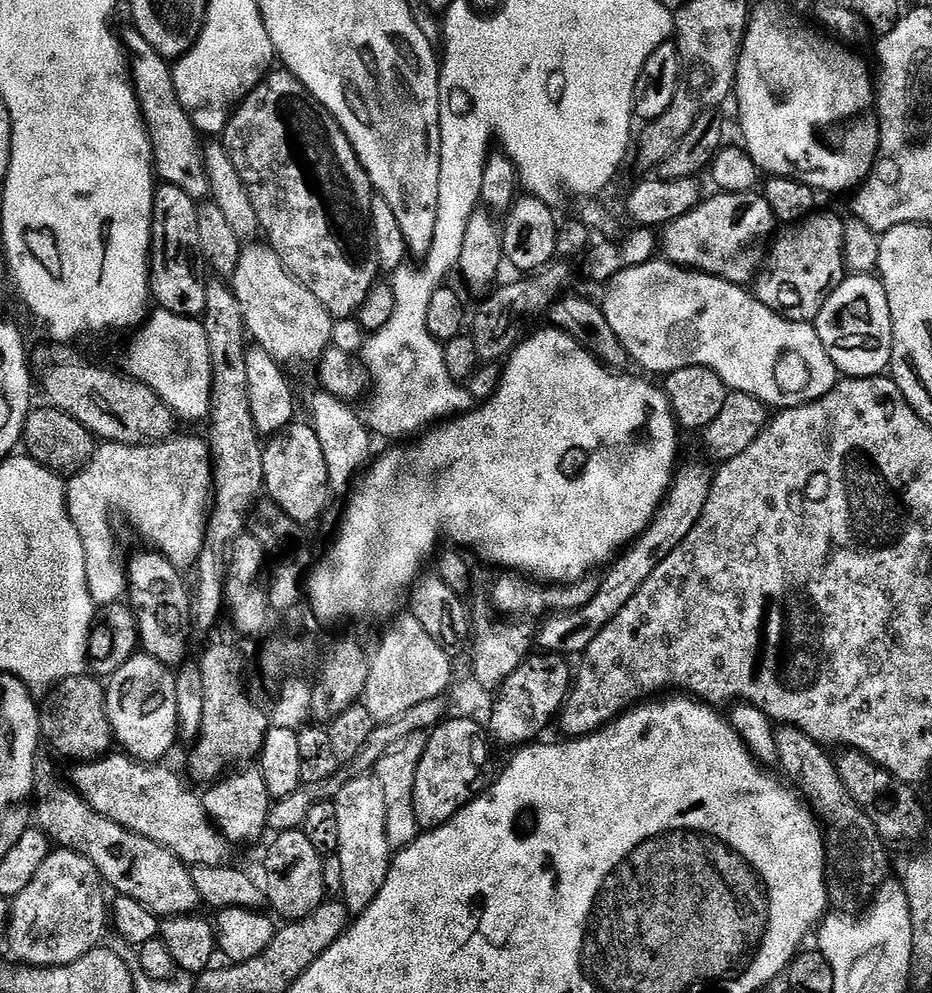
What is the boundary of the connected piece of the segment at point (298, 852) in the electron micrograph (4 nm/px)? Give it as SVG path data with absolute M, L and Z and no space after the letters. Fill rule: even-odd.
M289 830L287 832L278 832L271 837L272 845L268 848L268 853L264 856L264 880L262 887L266 897L267 907L272 907L271 911L277 917L285 916L285 921L301 920L323 904L326 899L326 887L324 884L323 864L325 857L310 843L310 838L302 830Z

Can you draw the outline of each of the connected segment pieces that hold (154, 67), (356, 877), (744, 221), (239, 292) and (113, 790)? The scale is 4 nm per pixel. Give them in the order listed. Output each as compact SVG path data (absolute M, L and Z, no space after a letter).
M128 26L124 36L122 32L122 44L130 57L130 79L132 88L136 91L136 101L140 104L140 115L144 117L144 131L148 133L148 142L152 146L150 160L154 165L155 175L165 184L173 184L178 186L178 190L186 190L186 194L190 194L193 200L203 201L209 195L210 185L208 171L204 165L202 143L200 144L202 136L192 125L188 111L178 98L178 90L174 86L174 74L172 73L173 65L164 56L158 54L158 50L154 50L154 46L146 42L146 38L142 38L142 34L135 26Z
M371 775L359 776L334 797L338 810L338 846L335 855L341 858L341 882L339 891L344 891L342 903L349 913L365 912L382 888L390 867L390 849L386 838L386 798L382 786Z
M755 191L751 192L725 192L723 194L715 194L709 200L704 200L697 203L689 212L676 219L674 222L665 225L660 232L660 250L663 257L668 260L669 263L683 267L688 270L695 270L698 272L705 272L707 276L720 276L723 280L729 280L731 284L738 284L741 286L747 285L749 281L757 275L758 272L758 260L756 264L756 195Z
M254 242L248 247L241 251L238 270L234 270L234 274L230 277L232 293L242 306L247 335L251 339L253 336L256 339L253 341L258 347L266 350L266 354L273 356L282 366L289 366L288 364L294 363L295 360L319 361L332 342L333 316L322 306L322 302L318 302L318 298L314 298L314 294L310 294L310 290L306 290L306 286L299 284L287 272L276 251L268 247L267 243Z
M109 754L91 762L84 762L70 777L80 797L88 803L98 814L118 822L126 830L138 834L142 838L150 838L158 846L166 846L183 864L189 866L218 866L229 863L228 847L230 841L224 833L208 818L208 811L204 808L204 801L199 795L195 796L174 773L168 768L160 768L156 762L141 762L127 754Z

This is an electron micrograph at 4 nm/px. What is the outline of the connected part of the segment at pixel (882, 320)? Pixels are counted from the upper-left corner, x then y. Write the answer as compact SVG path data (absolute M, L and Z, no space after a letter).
M852 274L849 277L827 293L826 299L819 305L820 313L814 319L814 327L826 354L845 377L878 376L885 371L883 368L888 363L887 368L893 363L894 351L892 319L884 287L872 274Z

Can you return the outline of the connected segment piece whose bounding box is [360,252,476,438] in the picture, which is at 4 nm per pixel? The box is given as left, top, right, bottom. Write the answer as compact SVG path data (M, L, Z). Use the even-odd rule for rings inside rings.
M456 252L448 264L436 264L436 260L440 260L440 256L425 253L425 267L407 264L398 266L390 278L394 292L394 310L390 319L365 339L360 351L361 363L368 372L372 392L374 390L362 420L373 435L392 438L412 434L446 417L472 411L476 406L467 387L450 378L443 349L425 326L430 299L434 291L443 287L447 283L446 278L459 267L461 254Z

